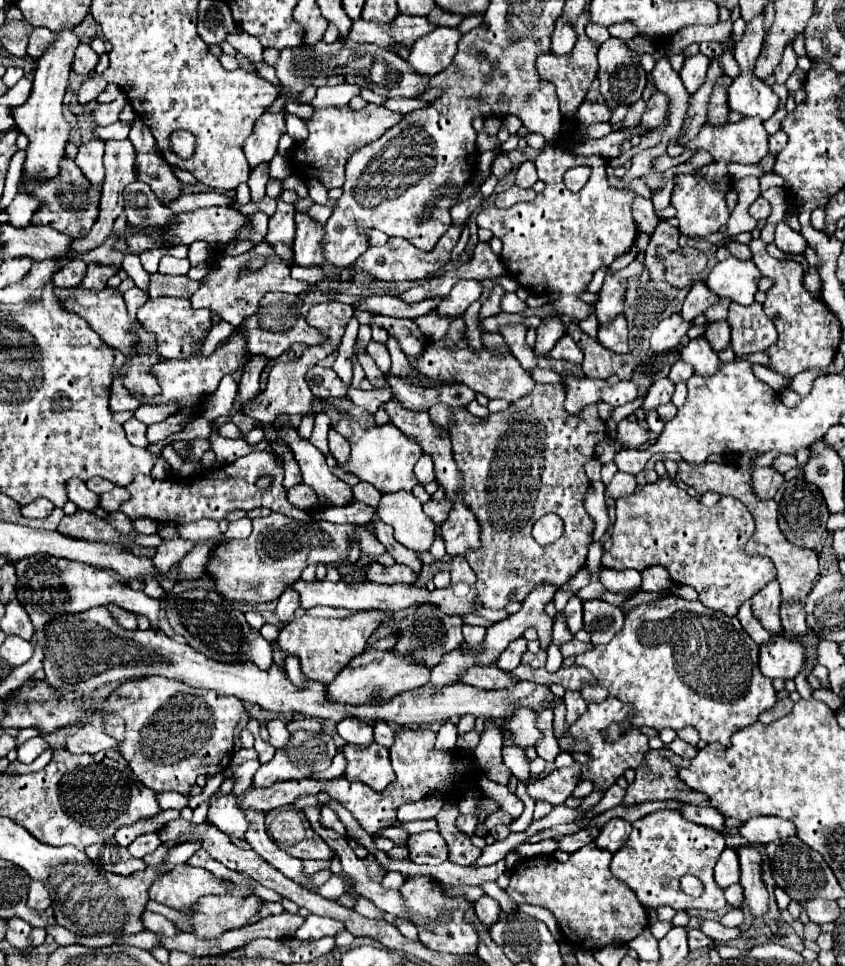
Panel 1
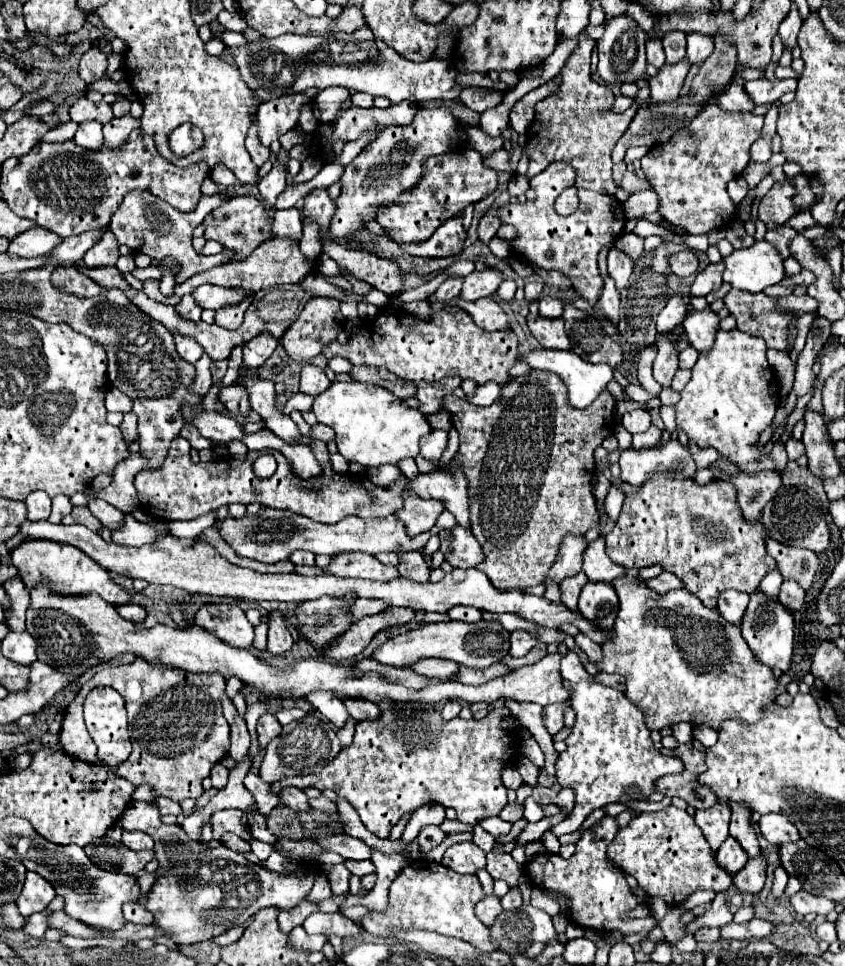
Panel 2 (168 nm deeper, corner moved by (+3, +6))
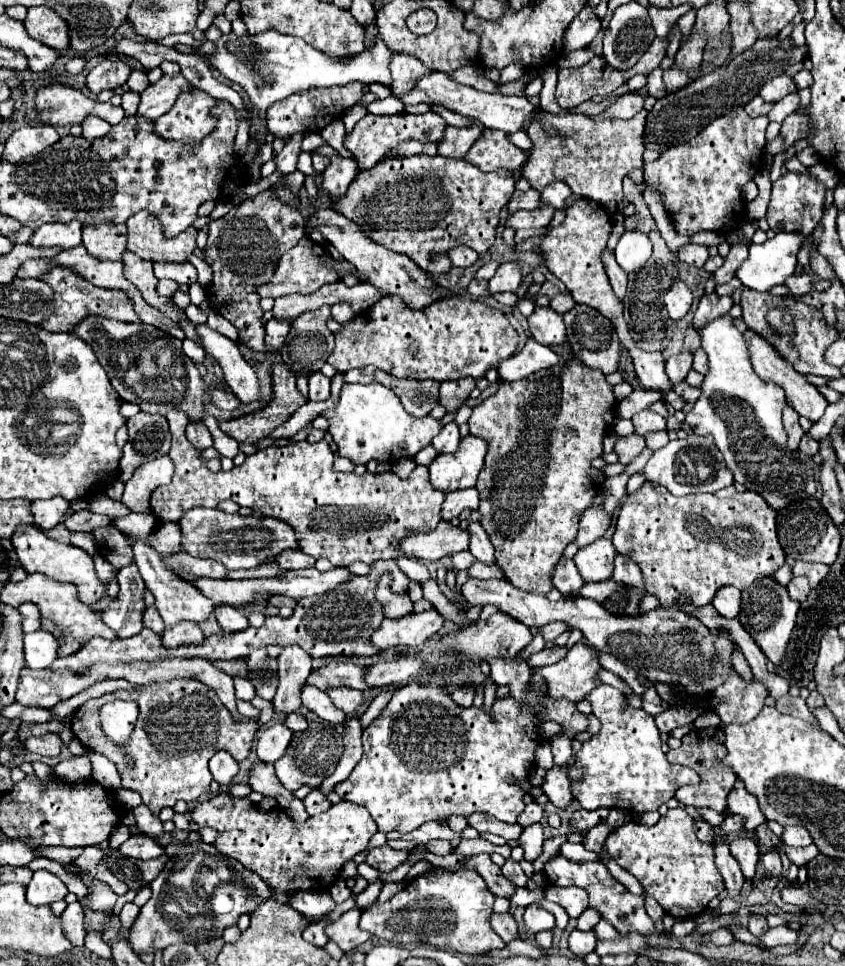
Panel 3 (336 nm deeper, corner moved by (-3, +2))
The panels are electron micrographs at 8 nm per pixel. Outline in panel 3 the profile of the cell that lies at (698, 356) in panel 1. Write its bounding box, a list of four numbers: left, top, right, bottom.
[693,293,733,329]

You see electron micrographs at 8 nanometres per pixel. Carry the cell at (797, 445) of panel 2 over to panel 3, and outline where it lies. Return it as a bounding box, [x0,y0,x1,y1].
[799,433,819,457]

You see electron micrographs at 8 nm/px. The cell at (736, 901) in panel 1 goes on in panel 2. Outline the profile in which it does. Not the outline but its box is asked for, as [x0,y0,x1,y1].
[733,857,767,895]

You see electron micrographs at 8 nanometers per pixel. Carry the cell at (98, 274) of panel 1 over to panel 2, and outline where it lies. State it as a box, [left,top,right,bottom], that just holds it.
[83,229,119,269]

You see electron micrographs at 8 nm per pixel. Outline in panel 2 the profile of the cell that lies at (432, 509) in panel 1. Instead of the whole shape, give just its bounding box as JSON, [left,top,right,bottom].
[409,469,469,523]

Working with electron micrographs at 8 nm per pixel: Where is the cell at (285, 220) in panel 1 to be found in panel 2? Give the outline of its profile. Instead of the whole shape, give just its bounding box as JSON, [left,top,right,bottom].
[257,163,287,207]

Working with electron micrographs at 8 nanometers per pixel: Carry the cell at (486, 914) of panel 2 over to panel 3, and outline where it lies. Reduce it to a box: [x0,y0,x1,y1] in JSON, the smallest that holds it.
[491,913,519,943]

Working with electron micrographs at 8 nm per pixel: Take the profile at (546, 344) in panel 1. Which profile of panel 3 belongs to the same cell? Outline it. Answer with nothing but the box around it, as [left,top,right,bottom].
[551,293,575,313]

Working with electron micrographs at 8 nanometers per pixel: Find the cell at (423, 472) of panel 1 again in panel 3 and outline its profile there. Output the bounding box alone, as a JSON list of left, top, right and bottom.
[433,421,461,453]

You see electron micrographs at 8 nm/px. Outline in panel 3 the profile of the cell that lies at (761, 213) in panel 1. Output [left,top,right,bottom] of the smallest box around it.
[767,171,825,237]

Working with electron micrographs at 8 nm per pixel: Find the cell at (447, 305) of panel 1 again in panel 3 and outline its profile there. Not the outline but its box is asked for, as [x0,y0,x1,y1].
[489,261,521,295]

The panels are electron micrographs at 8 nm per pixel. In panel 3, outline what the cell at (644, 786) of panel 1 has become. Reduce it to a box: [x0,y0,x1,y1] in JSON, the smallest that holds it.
[666,725,737,813]

